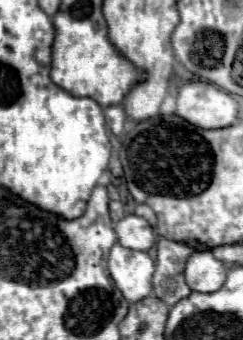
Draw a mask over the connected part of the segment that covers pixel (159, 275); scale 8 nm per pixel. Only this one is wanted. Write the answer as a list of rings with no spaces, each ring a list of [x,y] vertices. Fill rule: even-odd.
[[[160,235],[156,247],[158,247],[158,259],[156,259],[156,271],[152,279],[152,293],[164,303],[174,305],[180,299],[190,295],[182,271],[188,255],[192,255],[194,249],[184,243],[162,239]]]

